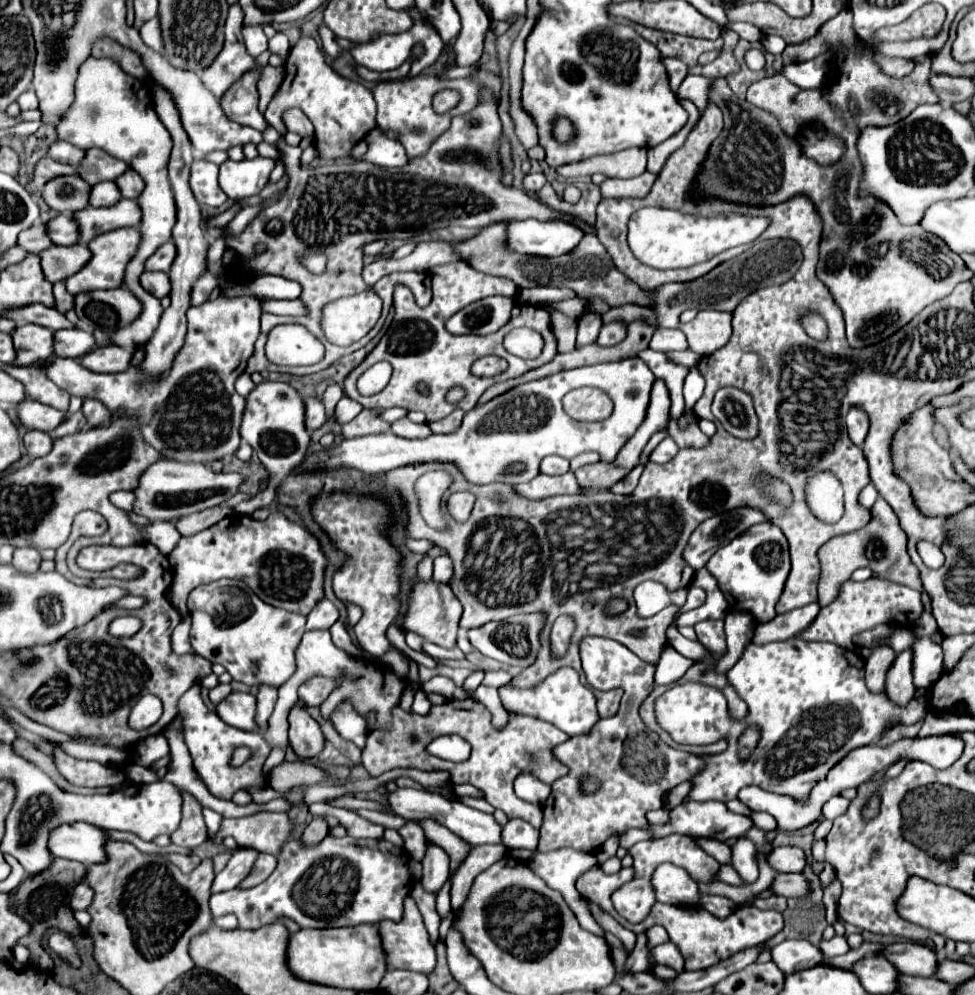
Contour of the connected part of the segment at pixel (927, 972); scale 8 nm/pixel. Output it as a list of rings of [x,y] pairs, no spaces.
[[[899,941],[885,945],[881,955],[887,957],[887,961],[893,961],[897,969],[903,975],[921,975],[921,977],[933,977],[937,967],[935,953],[915,941]]]

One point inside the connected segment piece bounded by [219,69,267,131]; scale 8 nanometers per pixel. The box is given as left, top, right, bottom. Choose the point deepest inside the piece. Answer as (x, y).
(240, 102)

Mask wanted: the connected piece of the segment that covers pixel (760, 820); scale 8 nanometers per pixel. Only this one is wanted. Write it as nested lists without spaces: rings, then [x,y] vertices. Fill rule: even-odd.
[[[753,813],[753,823],[763,831],[775,831],[777,829],[775,819],[771,815],[767,815],[767,813]]]

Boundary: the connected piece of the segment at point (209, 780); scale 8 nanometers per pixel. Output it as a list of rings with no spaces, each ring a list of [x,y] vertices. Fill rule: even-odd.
[[[199,687],[189,689],[179,699],[177,719],[181,723],[183,741],[185,741],[185,745],[189,749],[189,753],[191,753],[191,757],[193,757],[195,771],[201,775],[201,779],[207,785],[207,789],[215,797],[219,797],[219,799],[231,799],[233,793],[239,791],[239,789],[261,787],[261,785],[267,783],[265,775],[263,775],[263,763],[269,757],[271,749],[265,743],[261,731],[241,731],[241,729],[225,725],[217,717],[215,711],[209,711],[205,707],[205,703],[201,701],[201,695],[199,695]],[[237,745],[245,745],[247,749],[253,749],[253,757],[249,757],[249,761],[245,761],[245,765],[241,765],[241,769],[233,769],[233,765],[229,765],[229,757],[233,757],[233,749],[237,749]]]

